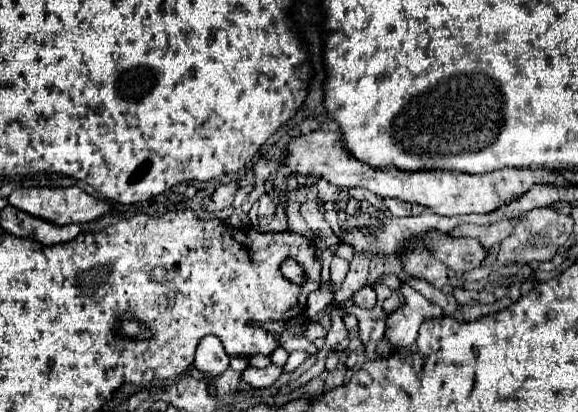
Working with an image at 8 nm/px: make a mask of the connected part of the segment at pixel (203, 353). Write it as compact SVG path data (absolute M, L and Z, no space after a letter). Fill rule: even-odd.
M207 335L199 341L195 351L195 367L211 377L219 377L229 367L229 357L215 335Z

